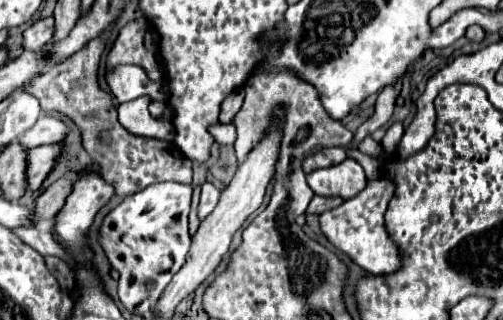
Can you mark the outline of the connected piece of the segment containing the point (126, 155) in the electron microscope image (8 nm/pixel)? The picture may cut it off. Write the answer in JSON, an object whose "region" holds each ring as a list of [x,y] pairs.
{"region":[[[94,39],[84,45],[78,53],[62,63],[50,67],[50,71],[34,77],[26,85],[26,93],[34,95],[40,101],[40,107],[48,113],[68,115],[82,129],[84,149],[92,155],[96,163],[102,163],[102,177],[116,187],[118,195],[132,195],[154,181],[176,181],[192,183],[192,161],[174,147],[170,141],[154,139],[136,139],[130,135],[116,117],[116,107],[112,105],[112,95],[98,87],[98,63],[104,51],[104,41]]]}

